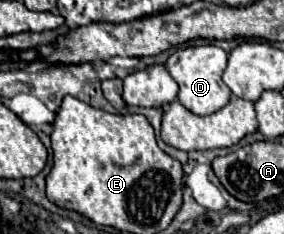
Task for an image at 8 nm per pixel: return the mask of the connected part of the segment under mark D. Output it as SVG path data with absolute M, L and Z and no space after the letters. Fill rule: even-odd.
M202 44L202 46L180 46L166 62L166 68L170 72L170 76L178 82L180 92L178 92L178 100L194 114L198 116L208 116L214 114L216 110L220 110L222 106L226 106L226 102L230 100L232 92L230 88L222 82L222 72L226 68L226 58L228 54L214 46L214 44Z

